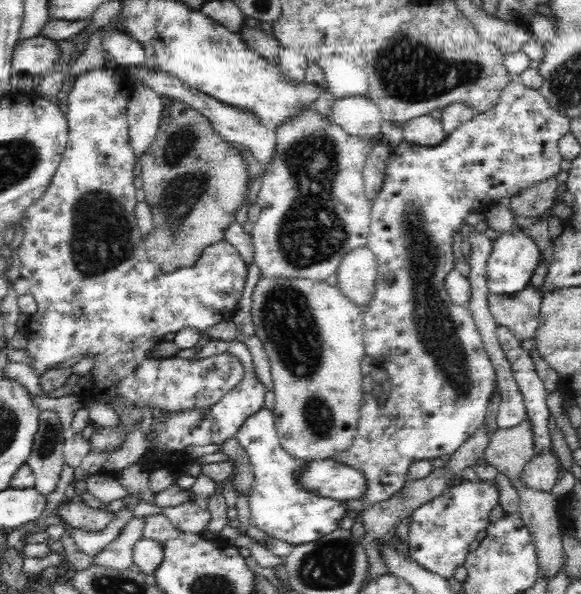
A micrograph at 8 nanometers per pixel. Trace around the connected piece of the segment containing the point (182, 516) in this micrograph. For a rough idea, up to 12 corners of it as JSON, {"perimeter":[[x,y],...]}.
{"perimeter":[[193,500],[167,508],[149,504],[149,515],[162,513],[177,530],[200,535],[210,510]]}

